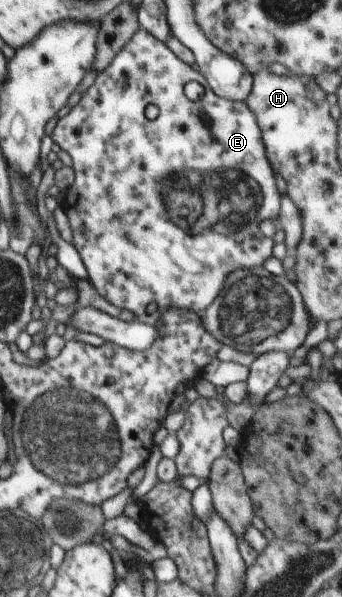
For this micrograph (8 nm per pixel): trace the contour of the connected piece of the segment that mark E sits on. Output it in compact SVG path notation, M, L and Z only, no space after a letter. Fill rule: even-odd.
M140 28L131 38L128 43L125 43L125 46L121 49L120 52L118 52L118 55L112 60L112 63L104 71L101 71L97 74L93 86L90 86L86 93L84 93L78 102L77 105L71 108L70 112L61 119L58 120L53 133L51 134L51 138L53 139L53 143L57 143L61 149L64 149L66 153L70 154L70 157L73 161L73 169L74 169L74 183L68 188L66 191L66 197L64 201L64 211L66 215L68 216L71 229L73 231L73 246L78 250L78 253L80 254L81 260L83 261L83 264L85 265L85 268L87 269L87 275L86 278L89 281L89 283L96 289L108 303L112 303L112 305L116 305L116 307L120 307L120 309L128 309L128 311L132 311L134 313L135 317L134 319L138 320L139 322L155 326L156 322L159 321L159 317L168 309L170 306L176 306L181 307L193 312L203 313L207 307L213 303L214 299L218 297L222 291L223 287L225 286L225 283L227 281L227 278L229 277L229 274L231 274L233 271L239 270L239 269L252 269L252 268L260 268L262 267L262 264L268 257L272 256L272 247L274 247L275 243L272 239L264 236L262 234L262 231L260 230L259 224L262 221L266 221L266 219L273 219L275 223L278 223L279 219L279 211L281 210L281 194L278 192L278 188L276 188L276 180L274 179L275 171L272 169L272 166L270 165L270 162L268 161L266 150L263 144L262 134L260 126L258 125L256 116L252 111L250 111L250 108L248 107L248 104L246 102L235 102L226 98L221 98L217 93L214 93L212 91L212 88L208 85L208 82L206 81L206 78L200 73L200 71L191 65L188 65L187 63L184 63L179 57L176 57L174 55L174 52L163 42L159 39L156 39L153 35L150 35L148 31L146 31L144 28ZM189 81L197 81L204 87L205 92L203 95L203 98L201 98L198 101L191 101L188 99L188 97L184 94L184 85L188 83ZM148 105L156 105L159 109L159 115L156 119L150 120L146 115L144 114L144 110ZM180 169L198 169L198 173L200 173L200 177L198 175L172 175L172 173L176 173L176 171L180 171ZM168 213L172 215L172 221L176 221L176 225L180 225L180 227L188 227L188 231L190 233L200 233L200 231L218 231L218 233L224 233L224 235L228 235L228 237L224 237L224 235L218 235L218 233L200 233L200 235L188 235L186 231L182 231L180 227L176 227L170 219L168 219ZM150 303L156 303L157 308L153 313L148 313L148 305Z

